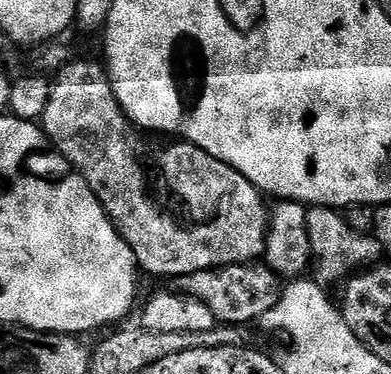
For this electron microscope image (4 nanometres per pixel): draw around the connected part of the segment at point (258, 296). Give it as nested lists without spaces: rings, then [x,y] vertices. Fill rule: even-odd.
[[[243,264],[187,274],[181,279],[180,286],[185,297],[194,298],[209,308],[215,323],[242,328],[245,327],[245,322],[257,323],[264,312],[268,312],[281,300],[284,282],[265,264]]]

